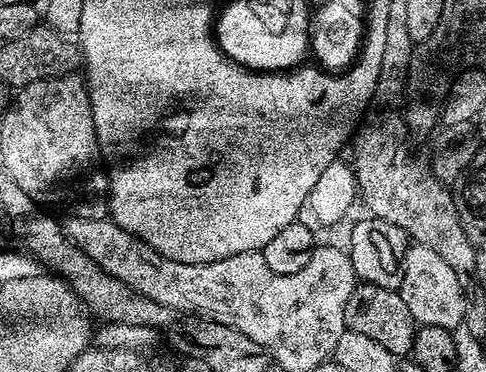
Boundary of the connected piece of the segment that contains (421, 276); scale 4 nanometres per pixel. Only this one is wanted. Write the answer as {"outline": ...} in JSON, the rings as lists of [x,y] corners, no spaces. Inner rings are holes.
{"outline":[[[414,245],[407,250],[402,260],[402,286],[400,294],[408,313],[412,313],[415,324],[427,327],[440,325],[440,329],[453,331],[463,326],[466,315],[466,291],[455,265],[447,265],[432,249],[425,245]]]}

